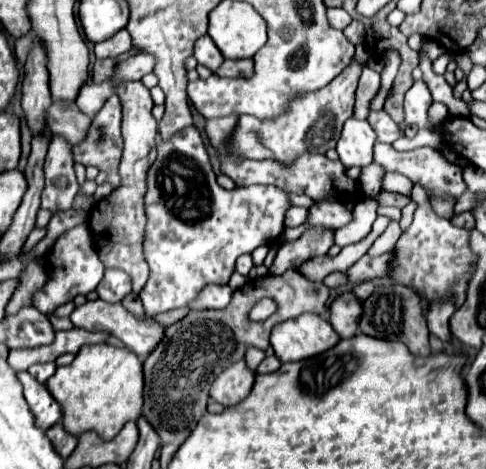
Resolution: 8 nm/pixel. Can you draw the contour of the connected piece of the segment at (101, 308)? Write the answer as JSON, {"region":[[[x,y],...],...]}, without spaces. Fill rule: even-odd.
{"region":[[[102,299],[96,301],[86,301],[84,305],[76,307],[70,315],[70,321],[74,327],[82,327],[88,331],[108,331],[110,335],[118,337],[130,351],[134,351],[138,357],[146,357],[164,337],[164,327],[158,325],[154,319],[146,317],[144,321],[138,321],[132,313],[128,313],[120,303],[106,303]]]}

